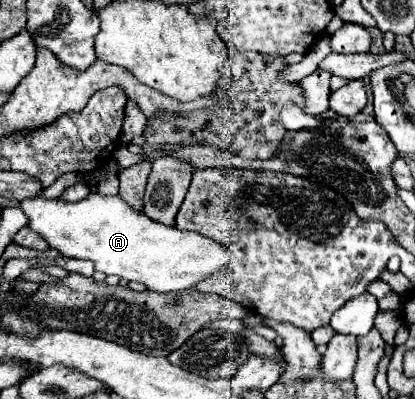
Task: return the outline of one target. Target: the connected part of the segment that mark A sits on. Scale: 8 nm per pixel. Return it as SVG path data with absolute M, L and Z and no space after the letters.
M90 193L78 203L34 197L20 201L20 209L28 217L28 227L64 257L94 261L96 271L118 275L124 281L140 281L158 293L190 289L224 267L230 259L228 251L216 241L156 223L144 213L128 207L118 195L106 197Z

